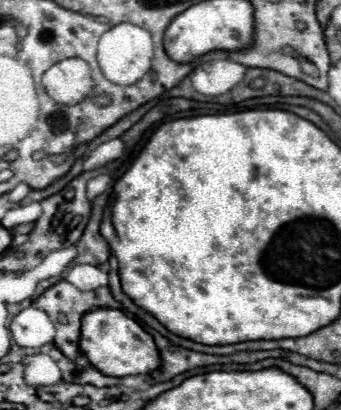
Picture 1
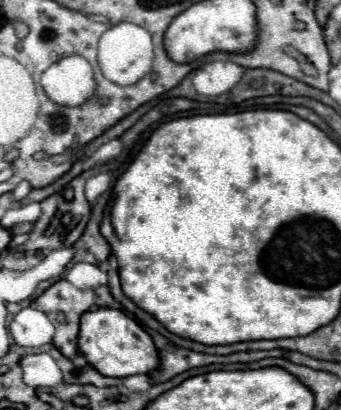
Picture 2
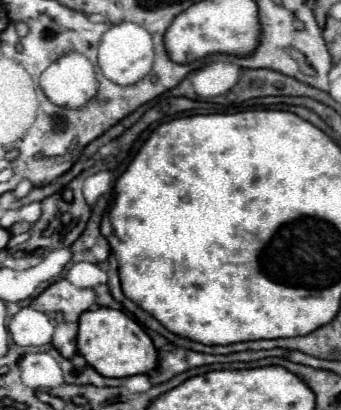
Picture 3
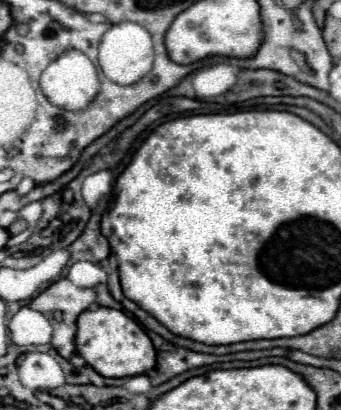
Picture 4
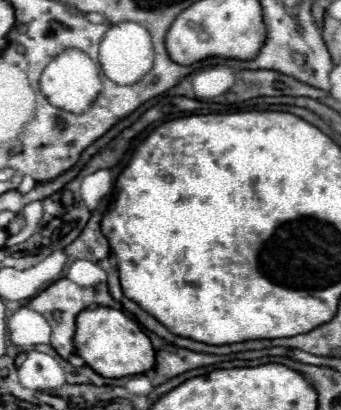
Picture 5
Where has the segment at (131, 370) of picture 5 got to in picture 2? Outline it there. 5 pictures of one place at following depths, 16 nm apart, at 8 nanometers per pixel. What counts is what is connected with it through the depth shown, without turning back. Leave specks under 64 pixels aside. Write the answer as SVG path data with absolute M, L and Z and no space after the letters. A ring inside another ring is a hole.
M96 308L82 314L78 348L80 348L80 354L86 356L90 366L94 366L100 374L114 376L114 378L148 374L160 364L160 358L150 334L142 330L142 326L136 320L128 318L122 310L114 310L114 308Z

